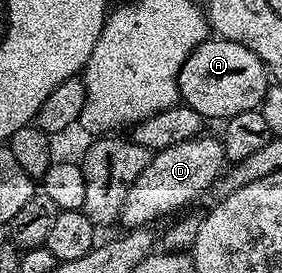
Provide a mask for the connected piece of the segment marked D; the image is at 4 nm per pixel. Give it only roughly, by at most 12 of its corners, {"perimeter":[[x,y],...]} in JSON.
{"perimeter":[[219,136],[155,150],[119,224],[148,227],[211,190]]}

